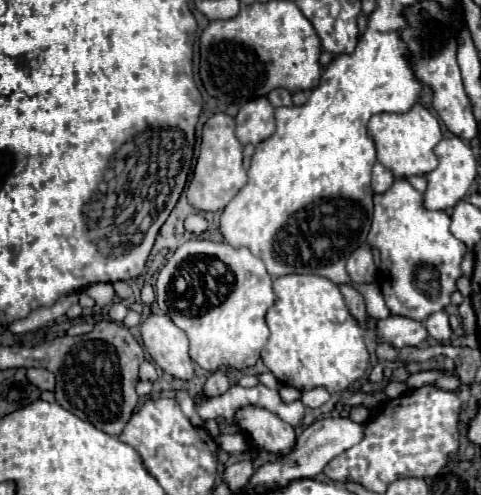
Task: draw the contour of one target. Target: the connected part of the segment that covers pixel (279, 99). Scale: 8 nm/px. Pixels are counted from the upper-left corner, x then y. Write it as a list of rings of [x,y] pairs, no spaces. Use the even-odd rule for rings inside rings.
[[[274,89],[274,91],[270,91],[268,101],[272,103],[272,107],[288,107],[290,105],[290,93],[286,89]]]

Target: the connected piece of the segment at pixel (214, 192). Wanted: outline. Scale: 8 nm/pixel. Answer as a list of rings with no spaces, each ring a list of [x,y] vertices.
[[[226,113],[212,115],[202,127],[202,143],[198,163],[188,185],[188,203],[196,211],[220,211],[246,185],[246,171],[242,167],[242,143],[234,135],[234,119]]]

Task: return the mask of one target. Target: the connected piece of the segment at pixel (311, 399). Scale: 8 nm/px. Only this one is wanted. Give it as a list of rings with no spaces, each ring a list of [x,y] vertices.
[[[310,389],[310,391],[304,391],[302,393],[302,403],[304,405],[308,405],[308,407],[320,407],[320,405],[324,405],[328,399],[330,399],[332,395],[326,391],[326,389]]]

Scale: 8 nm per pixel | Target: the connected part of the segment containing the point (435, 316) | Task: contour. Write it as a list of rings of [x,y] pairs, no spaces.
[[[442,311],[442,313],[432,313],[428,319],[426,319],[426,329],[428,329],[428,335],[436,341],[448,341],[450,335],[452,335],[452,327],[448,323],[448,313]]]

